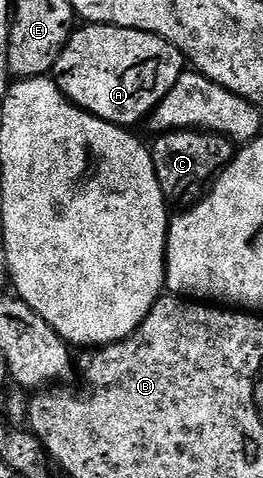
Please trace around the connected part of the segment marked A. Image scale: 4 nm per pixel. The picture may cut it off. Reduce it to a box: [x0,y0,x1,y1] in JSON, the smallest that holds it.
[51,23,186,129]

